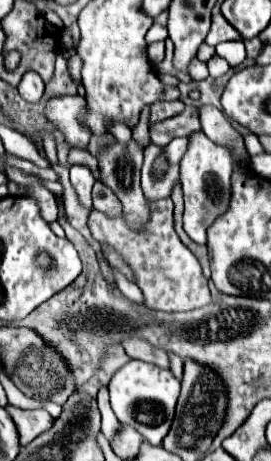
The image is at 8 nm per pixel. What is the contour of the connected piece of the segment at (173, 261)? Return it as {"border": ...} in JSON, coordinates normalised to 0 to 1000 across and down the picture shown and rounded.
{"border":[[[631,427],[587,432],[579,440],[550,440],[550,471],[528,484],[520,501],[491,501],[483,492],[469,492],[454,466],[410,475],[373,458],[336,458],[321,488],[343,518],[365,523],[365,531],[395,531],[417,544],[432,544],[476,575],[498,614],[528,636],[535,666],[587,675],[705,675],[779,657],[764,605],[742,592],[727,557],[668,527],[638,497]]]}

